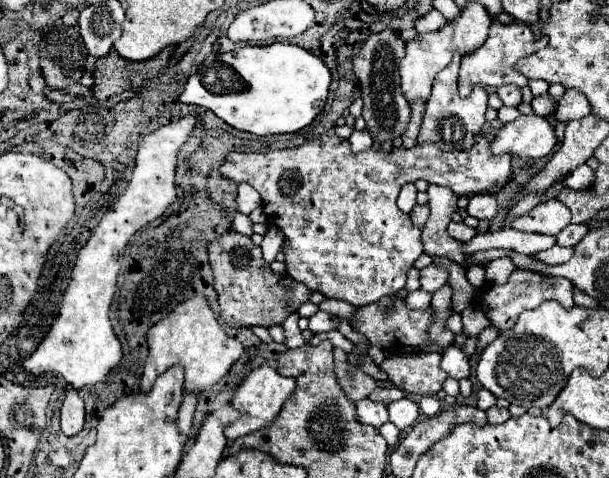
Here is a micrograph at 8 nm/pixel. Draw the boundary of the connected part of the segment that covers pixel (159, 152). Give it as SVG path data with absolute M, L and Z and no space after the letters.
M186 116L144 136L138 148L134 174L126 190L118 196L110 212L94 228L86 246L78 252L78 260L74 264L70 286L64 294L60 314L52 324L50 332L46 334L46 338L42 340L42 344L36 348L36 352L24 360L22 364L24 370L32 372L34 376L40 376L44 372L58 372L74 388L84 388L84 386L104 382L112 372L112 368L120 364L124 356L122 344L114 334L114 328L108 318L110 304L116 292L116 278L120 270L118 254L126 248L134 232L158 220L168 210L168 206L176 202L178 150L190 138L194 124L196 118Z

